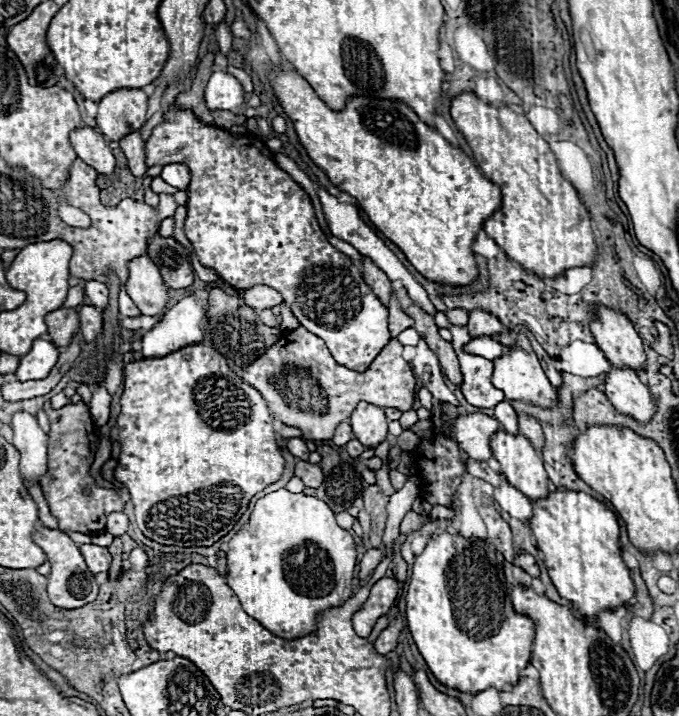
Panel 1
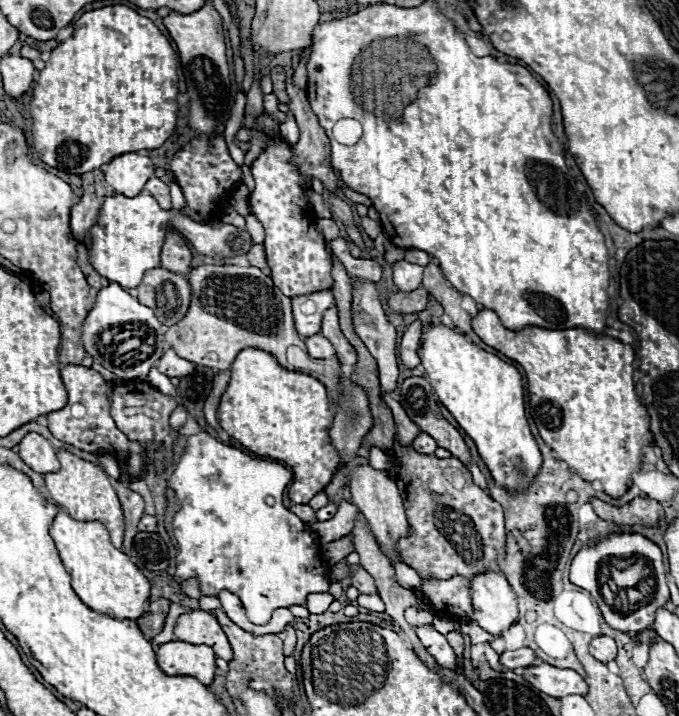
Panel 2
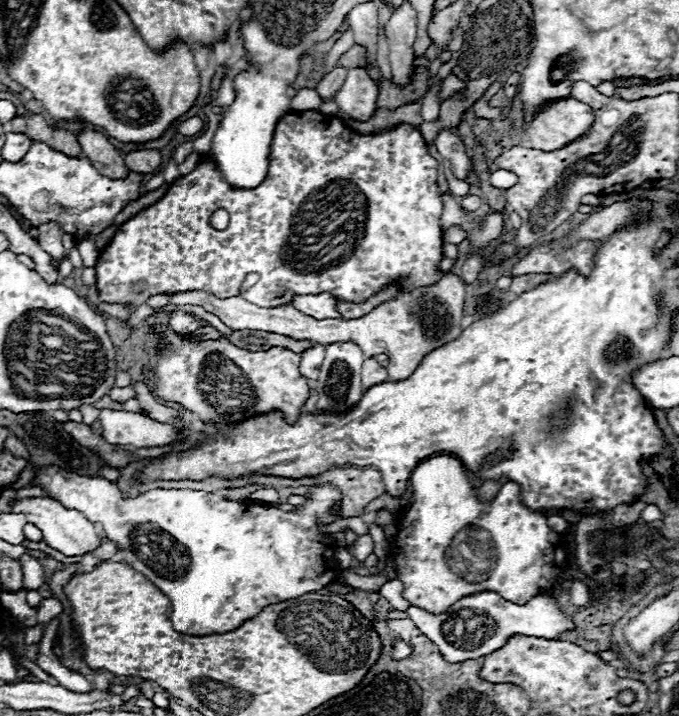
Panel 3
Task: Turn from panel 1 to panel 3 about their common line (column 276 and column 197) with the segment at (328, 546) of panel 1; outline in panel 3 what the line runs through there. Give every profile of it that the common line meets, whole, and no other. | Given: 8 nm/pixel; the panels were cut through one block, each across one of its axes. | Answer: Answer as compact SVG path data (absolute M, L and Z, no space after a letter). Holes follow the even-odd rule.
M50 466L44 470L48 476L50 476L50 484L48 484L48 492L58 500L62 502L66 508L76 508L80 510L82 514L86 514L86 518L90 522L98 522L100 528L108 534L108 538L118 546L118 552L120 550L128 550L130 548L130 562L140 562L140 566L132 566L136 572L140 572L142 576L146 576L158 590L162 590L170 602L172 602L172 614L170 614L170 620L172 620L172 626L182 632L182 634L190 634L190 636L208 636L208 632L212 634L224 634L224 632L232 632L236 630L238 626L242 626L246 620L258 616L258 612L262 608L266 608L268 604L276 604L276 602L282 602L282 600L292 600L292 598L298 598L302 594L308 594L308 592L316 592L316 590L322 590L326 588L330 582L336 582L338 576L340 576L340 566L336 562L336 542L332 538L332 534L326 534L320 530L320 524L332 524L338 520L338 516L332 512L332 506L334 504L340 504L342 500L342 494L340 490L334 486L334 484L324 484L324 486L312 486L310 492L306 494L306 502L300 504L296 510L280 510L276 506L264 506L264 504L256 504L256 502L232 502L232 500L222 500L218 496L214 496L212 492L202 492L202 490L166 490L166 488L154 488L154 490L148 490L146 494L138 494L136 498L124 498L120 488L114 484L114 482L108 482L106 478L88 478L88 476L78 476L74 472L66 472L58 466ZM156 534L158 538L162 538L162 550L154 550L154 542L156 542Z

